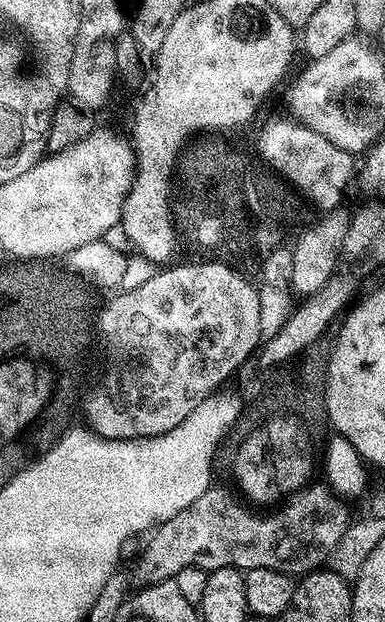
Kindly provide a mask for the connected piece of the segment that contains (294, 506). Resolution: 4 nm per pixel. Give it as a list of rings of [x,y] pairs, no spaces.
[[[310,485],[296,494],[288,496],[282,510],[274,514],[252,514],[248,505],[237,503],[238,499],[225,488],[210,488],[195,500],[195,504],[187,504],[183,512],[171,516],[171,520],[162,522],[148,535],[143,549],[132,563],[133,578],[138,587],[154,586],[160,582],[172,582],[173,578],[183,572],[183,568],[199,568],[203,571],[219,568],[235,568],[242,572],[255,568],[271,568],[275,572],[283,572],[290,576],[304,576],[314,573],[328,563],[331,548],[339,544],[339,536],[348,528],[351,513],[345,507],[346,499],[328,485]]]

